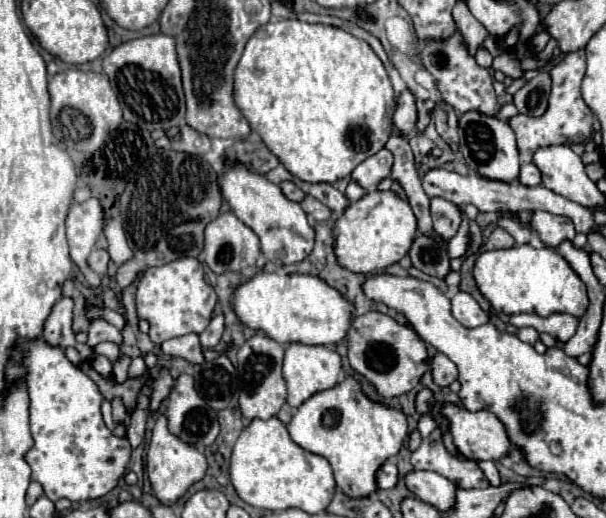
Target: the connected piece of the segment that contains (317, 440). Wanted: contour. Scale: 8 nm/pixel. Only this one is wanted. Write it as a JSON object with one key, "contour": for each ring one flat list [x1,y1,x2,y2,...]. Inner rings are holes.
{"contour":[[348,375,344,381,336,383,332,389,326,391,318,391,316,395,312,395,310,399,306,399,294,413,290,425,288,425,288,433,292,437,292,441,296,445,300,445,306,451,318,453,322,457,328,459,328,463,334,469,334,479,336,485,348,495,348,497,366,497,372,491,376,491,376,481,374,475,378,471,378,467,392,455,396,455,402,447,402,441,408,437,408,421,406,415,402,413,402,409,390,409,384,403,376,403,370,401,364,391,362,385]]}

